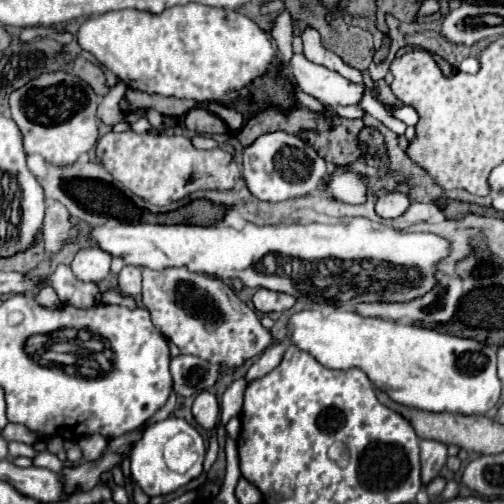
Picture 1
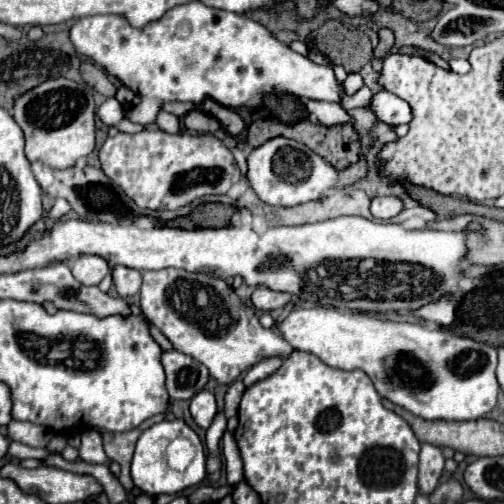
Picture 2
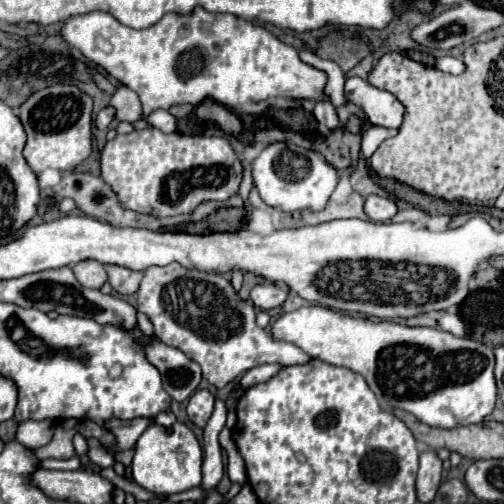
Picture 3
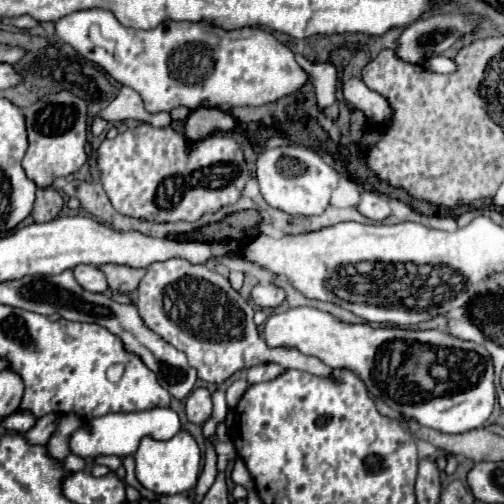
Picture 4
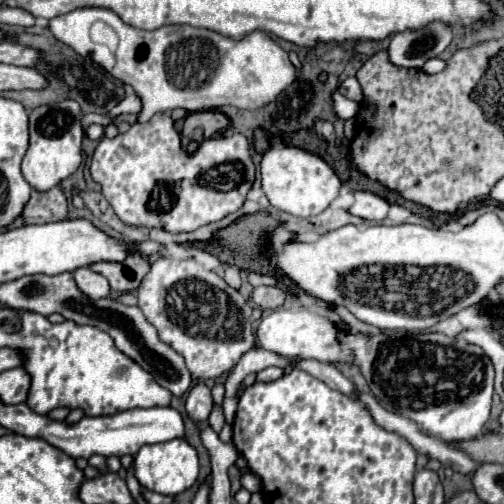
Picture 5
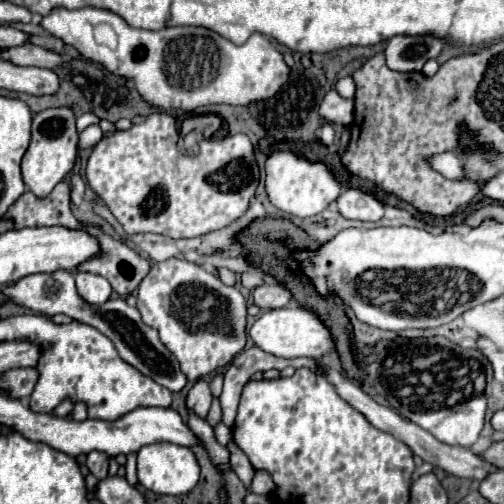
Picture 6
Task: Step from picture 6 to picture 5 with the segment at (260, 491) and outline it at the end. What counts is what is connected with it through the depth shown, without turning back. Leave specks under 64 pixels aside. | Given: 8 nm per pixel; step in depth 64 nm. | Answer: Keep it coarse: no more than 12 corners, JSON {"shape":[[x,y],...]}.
{"shape":[[240,470],[240,482],[251,493],[260,492],[262,481]]}

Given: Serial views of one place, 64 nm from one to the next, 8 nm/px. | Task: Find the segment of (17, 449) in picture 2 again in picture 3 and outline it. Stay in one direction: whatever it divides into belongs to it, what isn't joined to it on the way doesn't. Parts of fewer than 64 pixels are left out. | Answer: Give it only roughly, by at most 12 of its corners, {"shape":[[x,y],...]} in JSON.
{"shape":[[58,424],[50,444],[32,450],[42,458],[74,458],[72,430]]}

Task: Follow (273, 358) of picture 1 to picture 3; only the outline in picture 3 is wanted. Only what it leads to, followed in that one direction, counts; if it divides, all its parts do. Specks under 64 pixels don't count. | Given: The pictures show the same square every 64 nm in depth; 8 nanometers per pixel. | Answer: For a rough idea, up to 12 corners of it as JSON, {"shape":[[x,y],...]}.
{"shape":[[260,364],[242,376],[242,388],[270,380],[280,364]]}

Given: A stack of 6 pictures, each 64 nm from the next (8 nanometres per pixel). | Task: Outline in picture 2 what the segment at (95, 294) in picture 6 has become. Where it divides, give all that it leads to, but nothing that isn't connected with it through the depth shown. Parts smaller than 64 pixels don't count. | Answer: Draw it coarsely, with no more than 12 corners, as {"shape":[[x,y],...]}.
{"shape":[[80,254],[72,274],[82,284],[100,284],[110,264],[96,254]]}

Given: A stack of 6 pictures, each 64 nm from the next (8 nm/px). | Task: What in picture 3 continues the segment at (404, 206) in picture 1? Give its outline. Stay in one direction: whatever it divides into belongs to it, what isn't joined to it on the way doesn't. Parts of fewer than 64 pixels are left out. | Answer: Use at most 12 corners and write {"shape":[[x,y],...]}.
{"shape":[[368,196],[364,204],[372,222],[396,216],[392,198]]}

